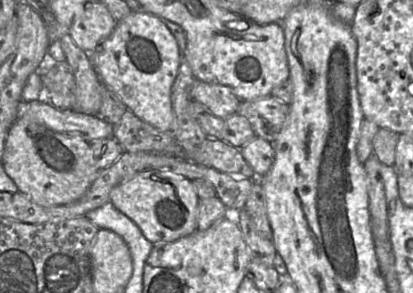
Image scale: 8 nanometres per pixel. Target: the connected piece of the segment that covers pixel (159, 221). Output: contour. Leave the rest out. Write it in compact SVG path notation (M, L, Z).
M147 169L115 186L110 202L131 219L152 244L175 241L197 229L198 196L191 180L169 170Z

